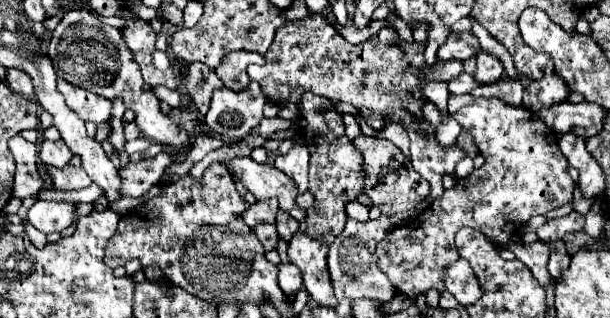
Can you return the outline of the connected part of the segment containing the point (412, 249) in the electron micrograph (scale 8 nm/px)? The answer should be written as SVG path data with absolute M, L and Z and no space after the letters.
M477 99L473 105L463 107L455 113L459 125L473 133L479 153L485 157L485 165L475 169L469 177L457 179L451 189L447 189L439 199L435 199L415 221L405 227L391 231L391 239L383 239L377 245L377 265L389 277L395 291L409 299L425 295L429 289L437 289L441 295L445 291L443 273L451 263L459 259L457 247L453 245L455 233L461 227L471 227L487 235L491 241L507 245L509 237L537 215L544 215L569 203L573 199L575 181L567 173L567 159L559 151L555 134L529 109L520 105L513 107L501 99Z

